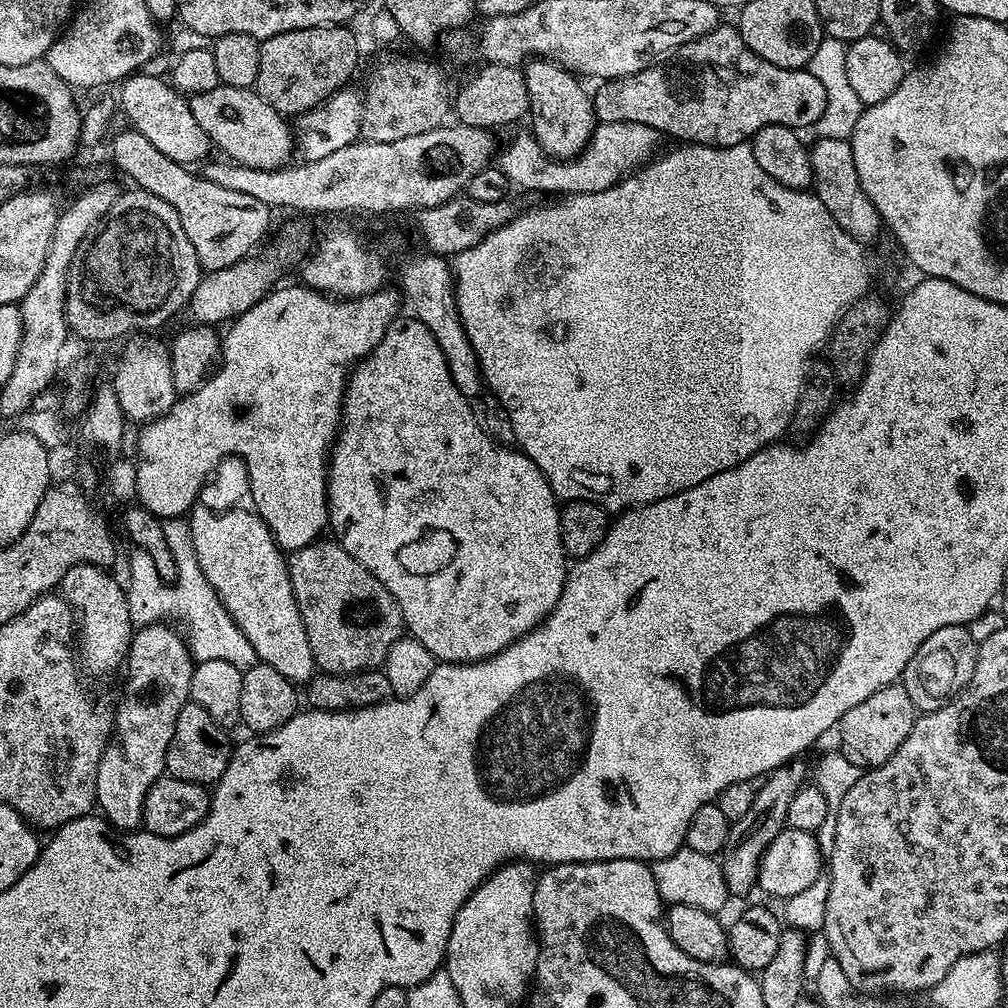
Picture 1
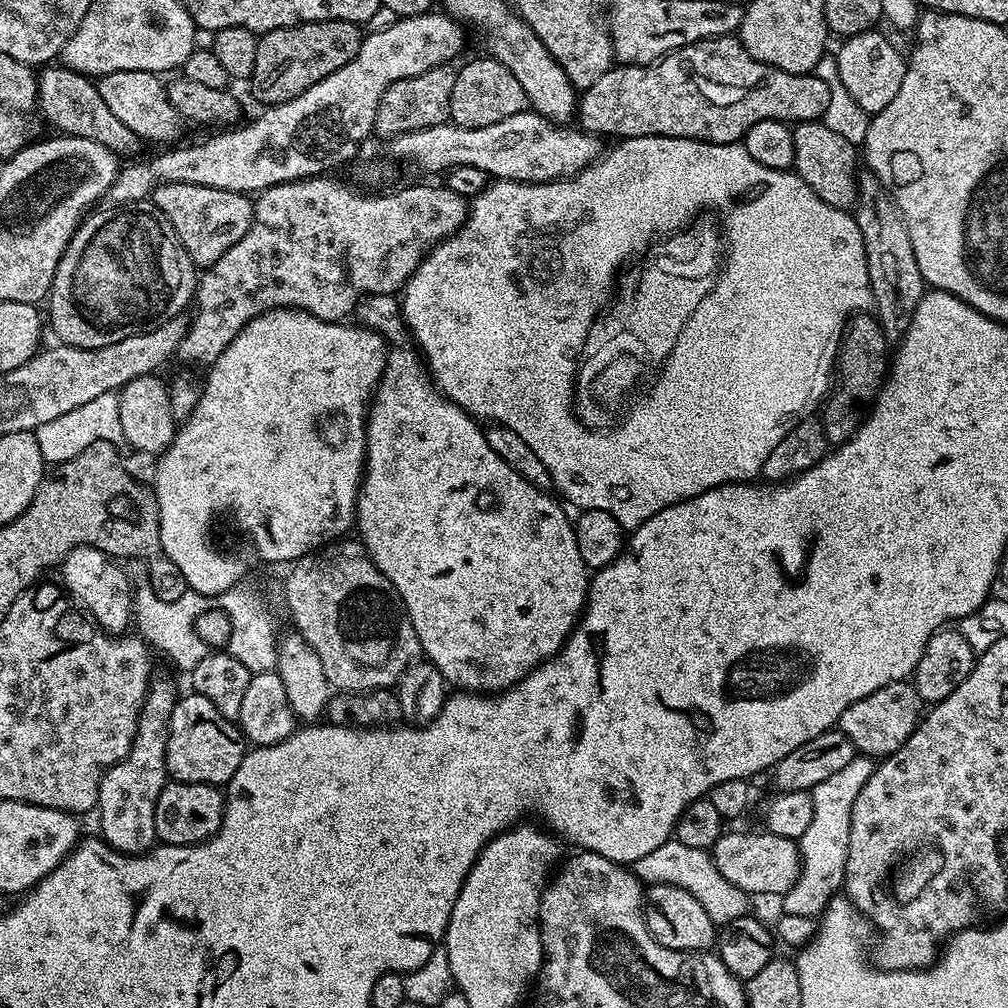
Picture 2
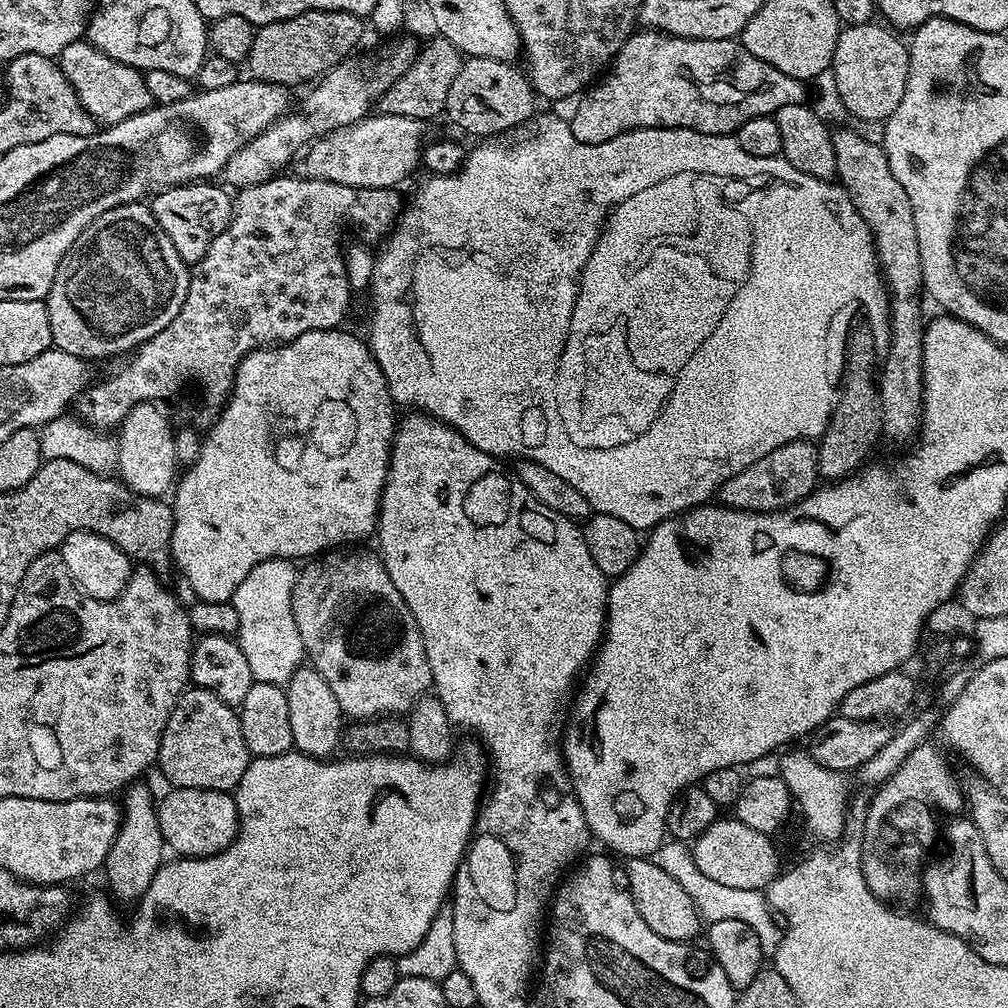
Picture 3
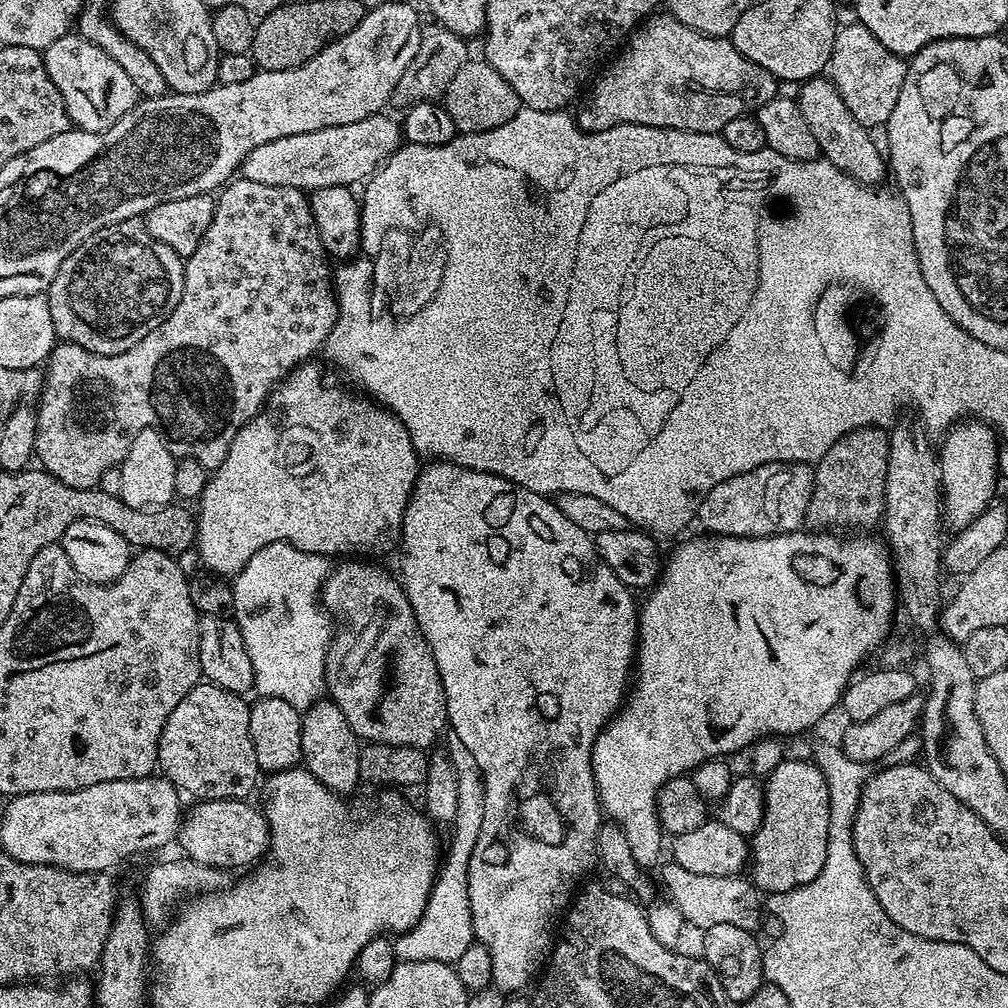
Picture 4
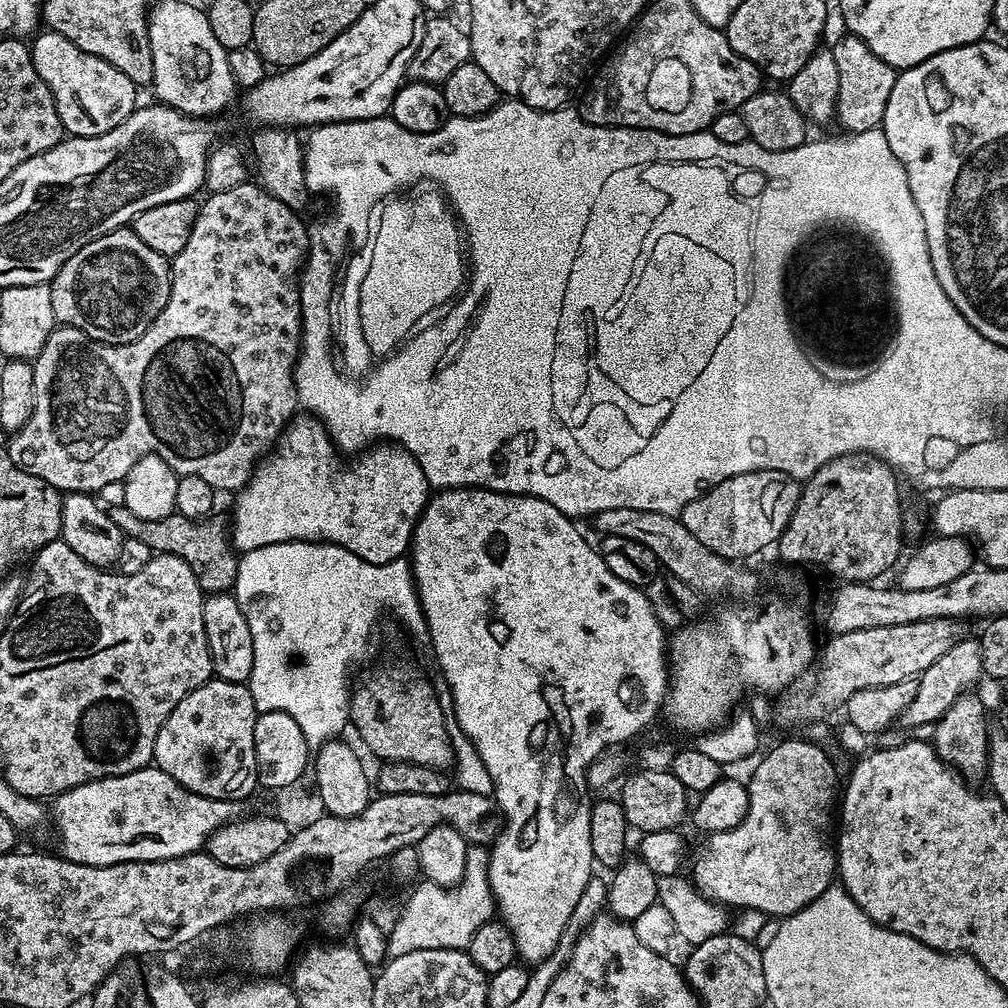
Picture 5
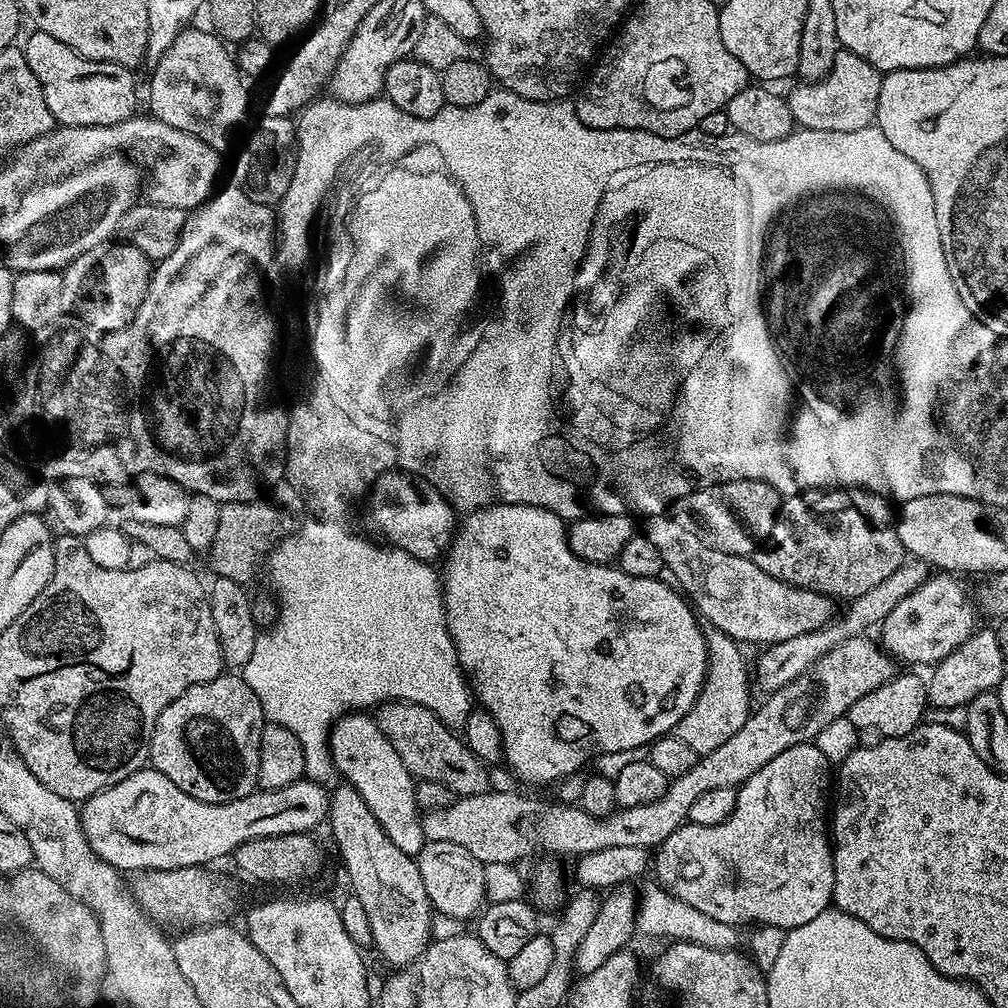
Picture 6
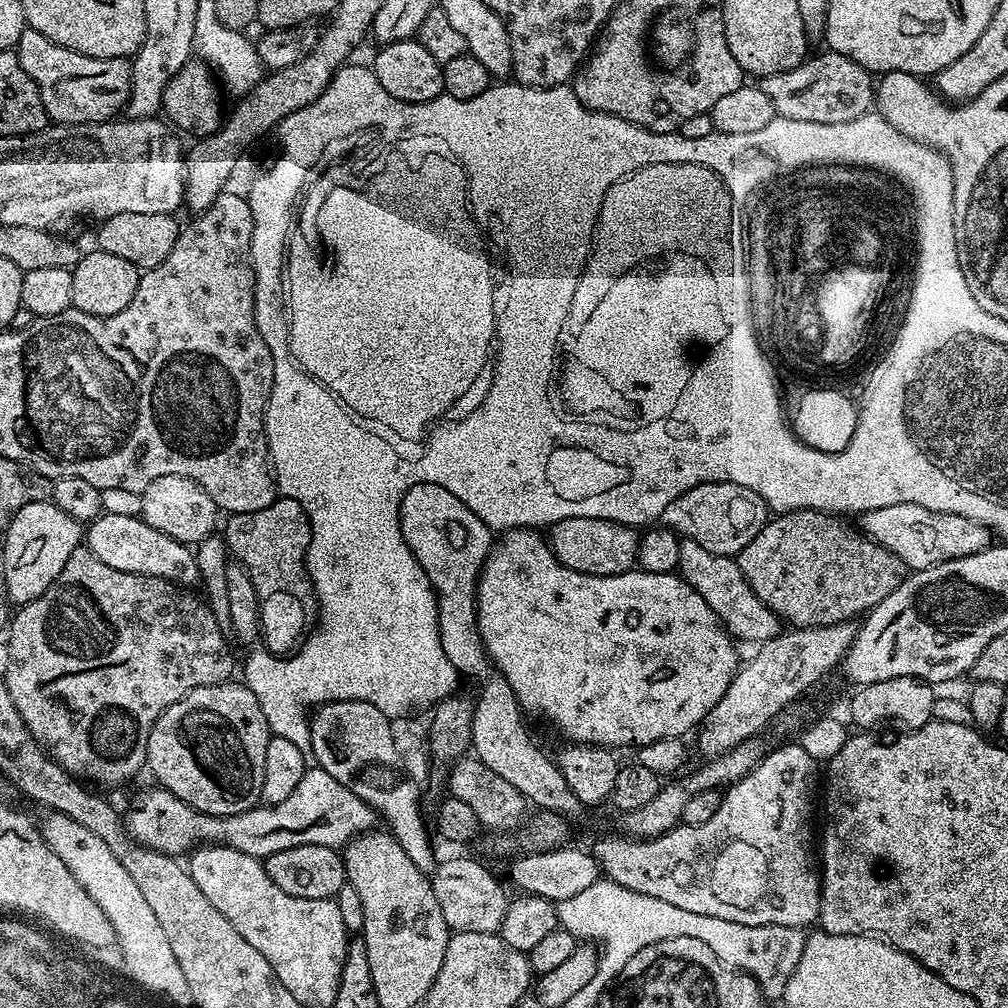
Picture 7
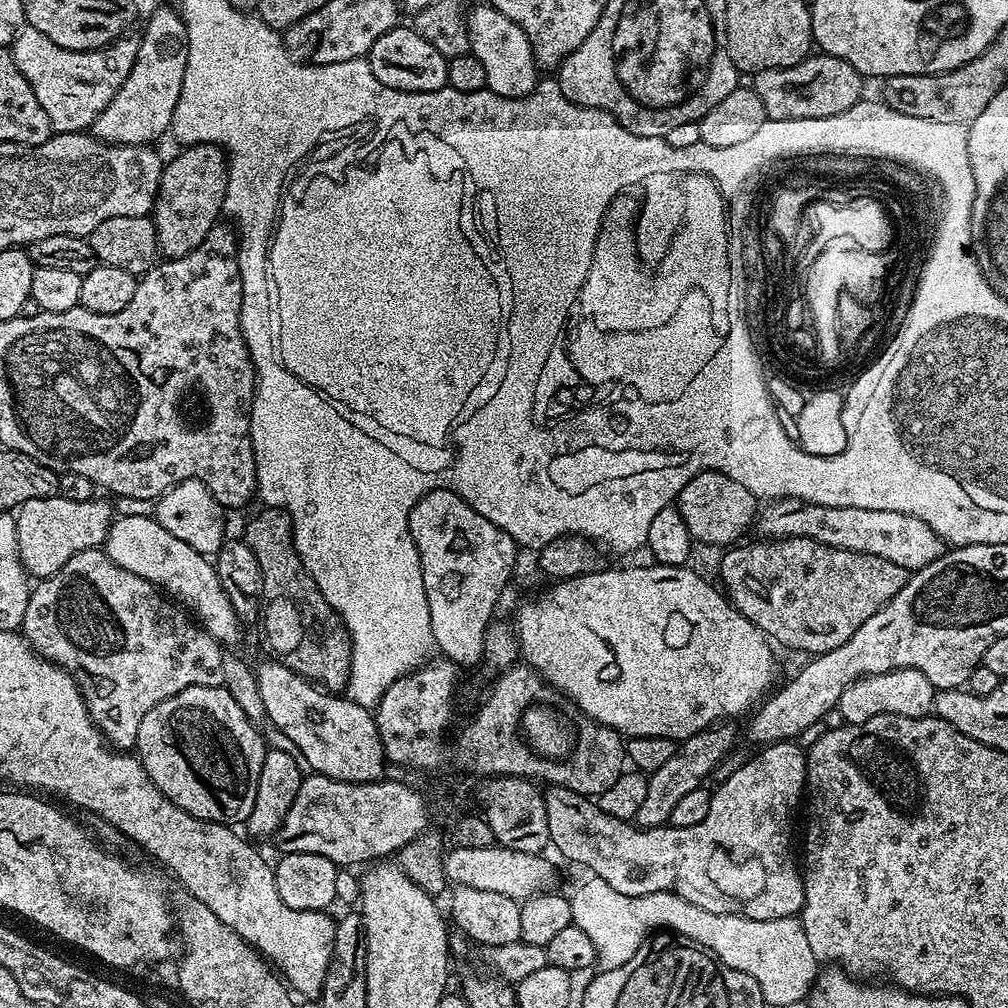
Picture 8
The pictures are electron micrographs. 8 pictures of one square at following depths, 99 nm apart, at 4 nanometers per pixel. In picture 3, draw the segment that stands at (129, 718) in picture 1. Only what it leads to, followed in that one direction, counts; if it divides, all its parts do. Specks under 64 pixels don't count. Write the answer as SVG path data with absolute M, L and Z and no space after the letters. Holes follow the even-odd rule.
M133 782L123 789L122 815L119 821L119 828L116 840L110 846L110 854L106 854L103 875L108 875L107 891L117 901L132 900L139 901L141 894L150 886L154 874L166 863L166 845L162 838L162 830L158 826L156 817L157 797L152 797L150 789L144 782Z

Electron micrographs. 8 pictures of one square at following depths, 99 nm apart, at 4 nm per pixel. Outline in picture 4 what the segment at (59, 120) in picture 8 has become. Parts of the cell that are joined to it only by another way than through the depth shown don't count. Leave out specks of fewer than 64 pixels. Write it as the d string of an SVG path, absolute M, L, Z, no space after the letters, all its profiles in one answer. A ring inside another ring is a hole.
M69 34L58 38L58 42L50 42L42 55L50 82L54 82L58 94L62 94L69 121L81 132L110 130L110 126L138 102L137 92L125 70L105 50L79 34Z

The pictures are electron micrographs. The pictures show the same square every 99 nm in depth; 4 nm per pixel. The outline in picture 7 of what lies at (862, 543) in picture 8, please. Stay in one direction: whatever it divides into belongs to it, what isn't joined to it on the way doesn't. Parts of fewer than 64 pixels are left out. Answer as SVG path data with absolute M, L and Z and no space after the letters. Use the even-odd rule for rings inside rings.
M898 502L894 506L878 506L863 513L862 531L886 550L898 554L910 570L929 568L954 558L966 558L993 547L994 536L985 524L962 518L958 514L942 514L926 510L914 502Z

